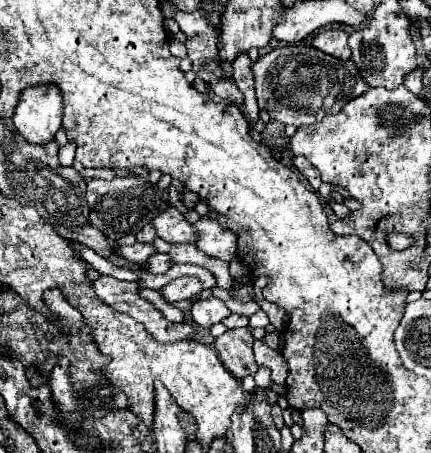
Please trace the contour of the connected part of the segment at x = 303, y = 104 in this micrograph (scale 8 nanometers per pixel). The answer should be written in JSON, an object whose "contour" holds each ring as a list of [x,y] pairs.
{"contour":[[[306,45],[274,49],[252,65],[252,73],[258,105],[268,109],[272,119],[296,127],[310,125],[312,121],[338,113],[348,101],[368,91],[368,85],[360,79],[360,73],[352,61],[340,61]]]}

